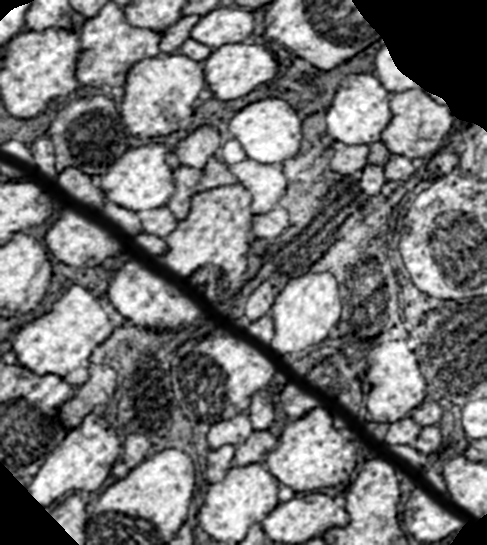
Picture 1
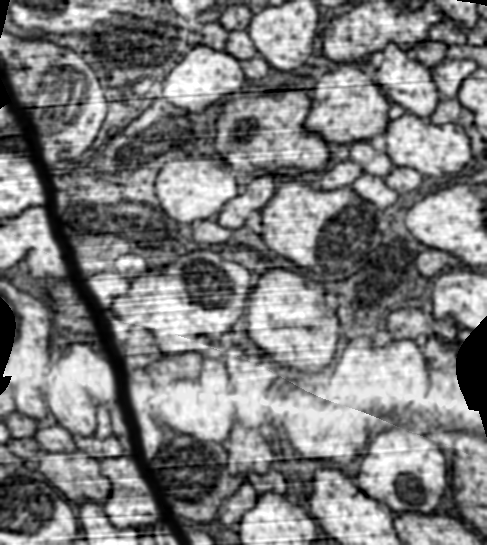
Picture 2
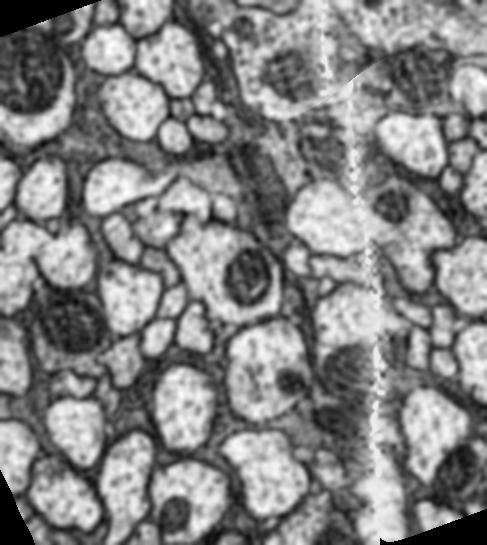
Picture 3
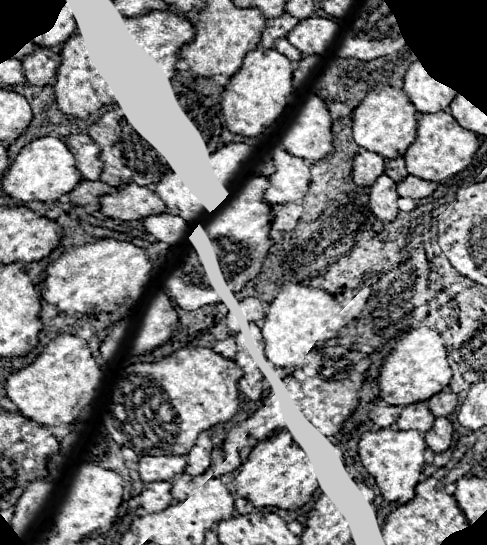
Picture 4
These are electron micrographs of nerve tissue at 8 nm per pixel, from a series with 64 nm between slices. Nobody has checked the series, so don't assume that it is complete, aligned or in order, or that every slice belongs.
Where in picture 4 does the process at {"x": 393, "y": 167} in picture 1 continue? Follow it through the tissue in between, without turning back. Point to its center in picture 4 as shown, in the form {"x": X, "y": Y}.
{"x": 412, "y": 186}

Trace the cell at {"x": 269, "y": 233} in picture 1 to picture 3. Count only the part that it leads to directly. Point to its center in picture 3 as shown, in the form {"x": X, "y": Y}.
{"x": 224, "y": 207}

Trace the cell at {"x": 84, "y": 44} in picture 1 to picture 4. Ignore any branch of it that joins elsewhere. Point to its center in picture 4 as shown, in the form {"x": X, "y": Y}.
{"x": 226, "y": 35}

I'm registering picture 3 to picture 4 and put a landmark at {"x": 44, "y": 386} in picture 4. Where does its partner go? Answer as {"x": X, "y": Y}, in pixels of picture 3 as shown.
{"x": 271, "y": 480}

